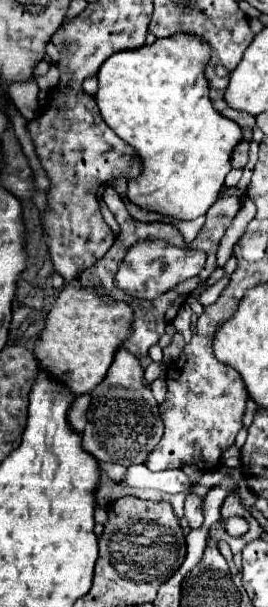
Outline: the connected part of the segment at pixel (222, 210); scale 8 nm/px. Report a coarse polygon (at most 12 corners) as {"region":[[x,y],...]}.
{"region":[[236,196],[218,198],[192,248],[206,252],[204,272],[216,270],[218,244],[240,210]]}

